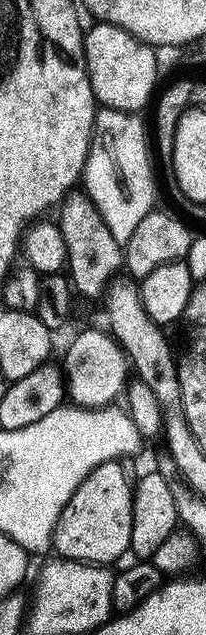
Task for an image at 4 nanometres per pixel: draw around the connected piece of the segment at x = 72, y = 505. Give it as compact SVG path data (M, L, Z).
M111 460L103 465L98 466L93 469L89 475L86 476L85 480L82 481L81 485L71 494L70 500L66 503L65 509L62 511L61 516L58 519L57 525L55 525L53 530L53 543L52 551L54 553L58 552L58 557L67 560L79 560L83 564L100 564L102 566L112 565L112 560L117 560L120 558L124 552L128 553L130 551L133 542L133 504L134 504L134 485L129 484L129 476L125 473L124 463L118 462L116 460Z

